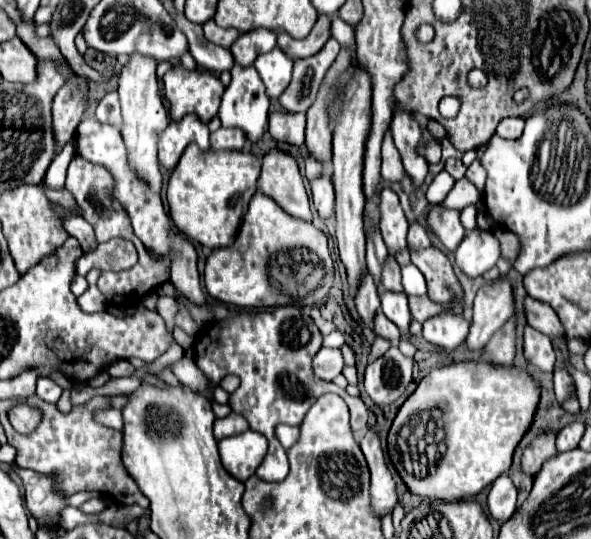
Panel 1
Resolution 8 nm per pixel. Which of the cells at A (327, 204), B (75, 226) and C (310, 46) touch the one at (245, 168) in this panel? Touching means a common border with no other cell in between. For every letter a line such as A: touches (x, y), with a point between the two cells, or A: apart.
A: apart
B: apart
C: apart

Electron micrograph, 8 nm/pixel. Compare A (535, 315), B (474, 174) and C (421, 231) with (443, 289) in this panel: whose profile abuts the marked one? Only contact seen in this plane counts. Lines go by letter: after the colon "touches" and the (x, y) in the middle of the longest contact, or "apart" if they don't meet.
A: apart
B: apart
C: touches (420, 247)

